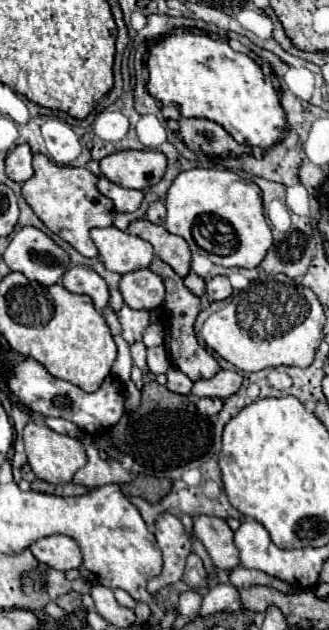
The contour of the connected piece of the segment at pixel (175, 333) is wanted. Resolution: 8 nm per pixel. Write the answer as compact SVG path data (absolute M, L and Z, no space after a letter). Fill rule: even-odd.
M153 258L151 262L151 272L159 272L159 276L163 278L165 284L165 300L163 300L163 314L165 314L165 330L169 334L169 344L167 344L167 352L171 358L171 364L175 368L179 368L183 374L187 374L193 382L201 380L201 378L211 378L215 376L221 368L217 364L217 360L213 356L209 356L209 352L197 342L195 332L193 332L193 324L197 314L209 306L209 300L205 296L195 296L185 284L183 278L177 276L173 272L171 266L167 266L163 260Z

